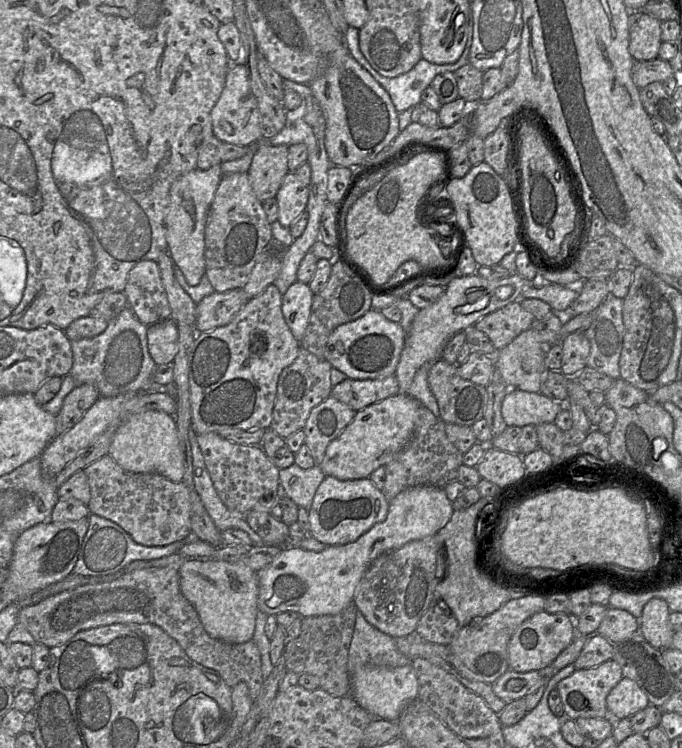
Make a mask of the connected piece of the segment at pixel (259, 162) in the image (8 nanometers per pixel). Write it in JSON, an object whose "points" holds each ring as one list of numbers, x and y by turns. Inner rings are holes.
{"points":[[257,145,247,171,256,198,264,202,276,197,281,183,289,172,287,145]]}

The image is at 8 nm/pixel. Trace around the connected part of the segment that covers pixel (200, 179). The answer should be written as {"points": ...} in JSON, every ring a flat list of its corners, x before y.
{"points":[[220,164,207,170,197,168,177,178,170,188,170,201,165,218,167,251,191,286,197,286,206,272,205,227,210,205,221,178]]}

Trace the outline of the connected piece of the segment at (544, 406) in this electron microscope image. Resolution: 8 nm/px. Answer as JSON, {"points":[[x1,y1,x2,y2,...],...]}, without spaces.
{"points":[[509,389,502,402,501,414,507,426,523,427,554,423,562,409,569,410,569,397,566,401,557,401,540,392]]}

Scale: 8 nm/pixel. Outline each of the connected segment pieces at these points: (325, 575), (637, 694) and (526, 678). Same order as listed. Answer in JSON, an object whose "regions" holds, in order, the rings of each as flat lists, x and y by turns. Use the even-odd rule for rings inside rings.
{"regions":[[[423,485,408,488,389,503,389,511,383,522,376,523,356,541,345,545,330,545,323,551,314,552,298,546,284,546,267,566,258,570,258,609,268,615,293,611,301,617,335,615,353,603,355,589,370,565,382,554,396,550,405,544,435,535,444,528,453,514,452,502,444,488]],[[623,677,606,698,608,711,618,719,630,718,649,704,638,684,627,677]],[[509,669,493,682,491,686,495,695,508,704,524,698,541,678,540,671,519,673]]]}

